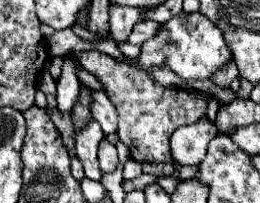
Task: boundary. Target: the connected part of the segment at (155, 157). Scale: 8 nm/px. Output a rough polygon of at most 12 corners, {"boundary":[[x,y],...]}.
{"boundary":[[79,51],[139,163],[173,163],[169,137],[205,115],[207,95]]}

